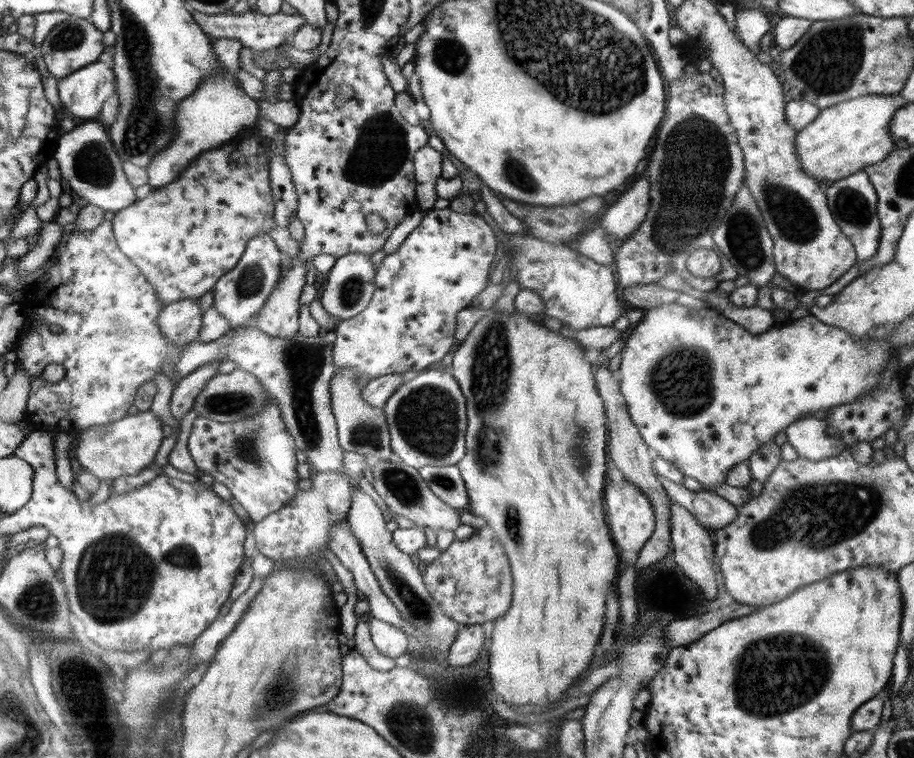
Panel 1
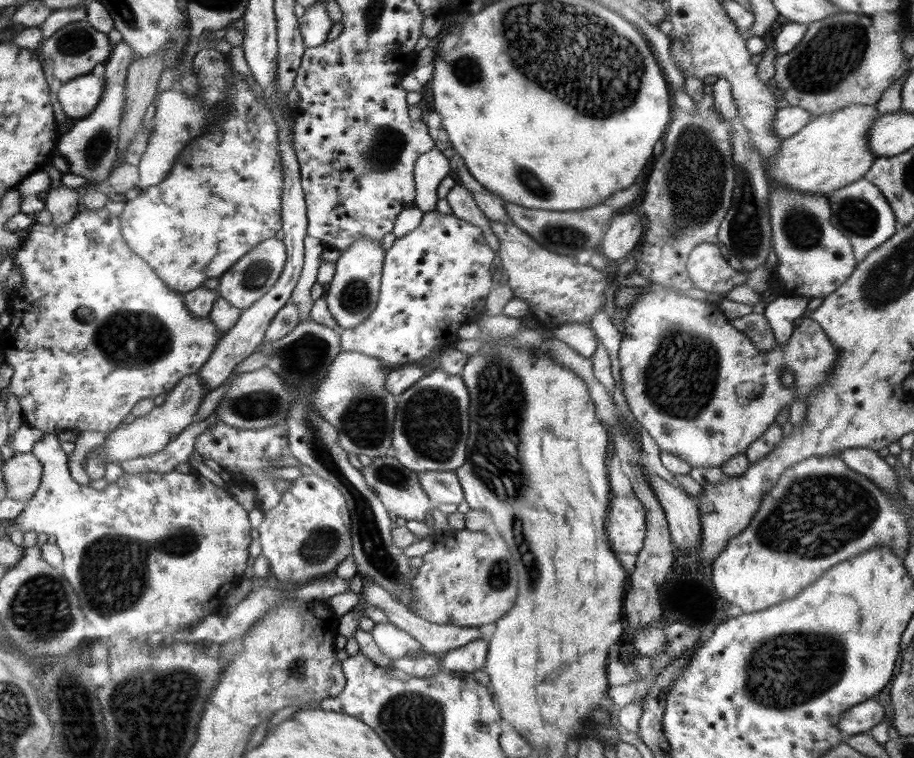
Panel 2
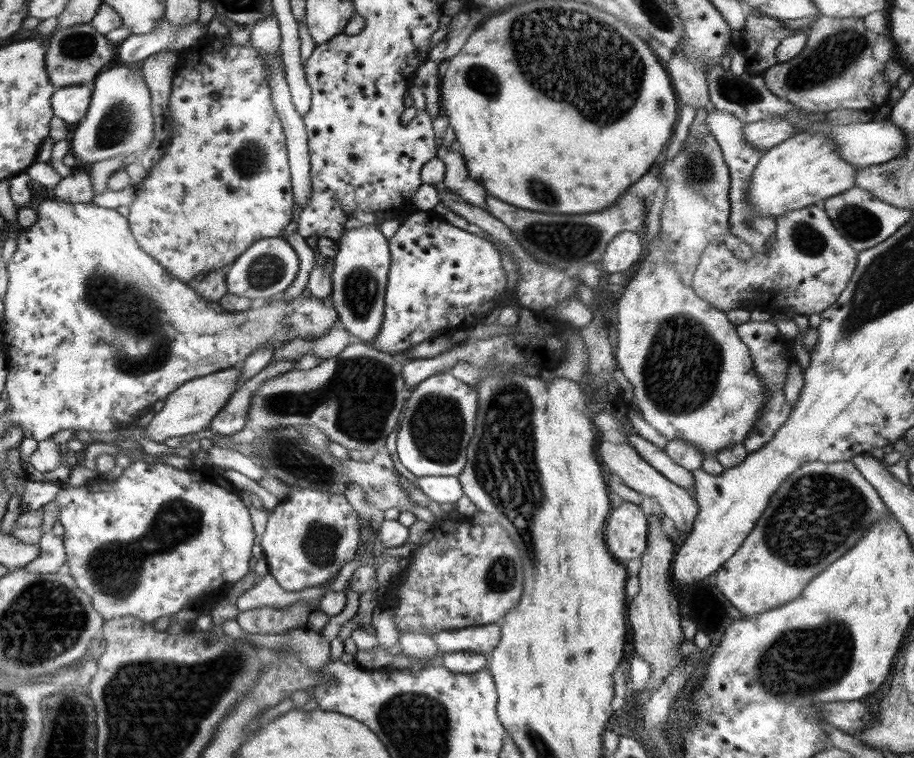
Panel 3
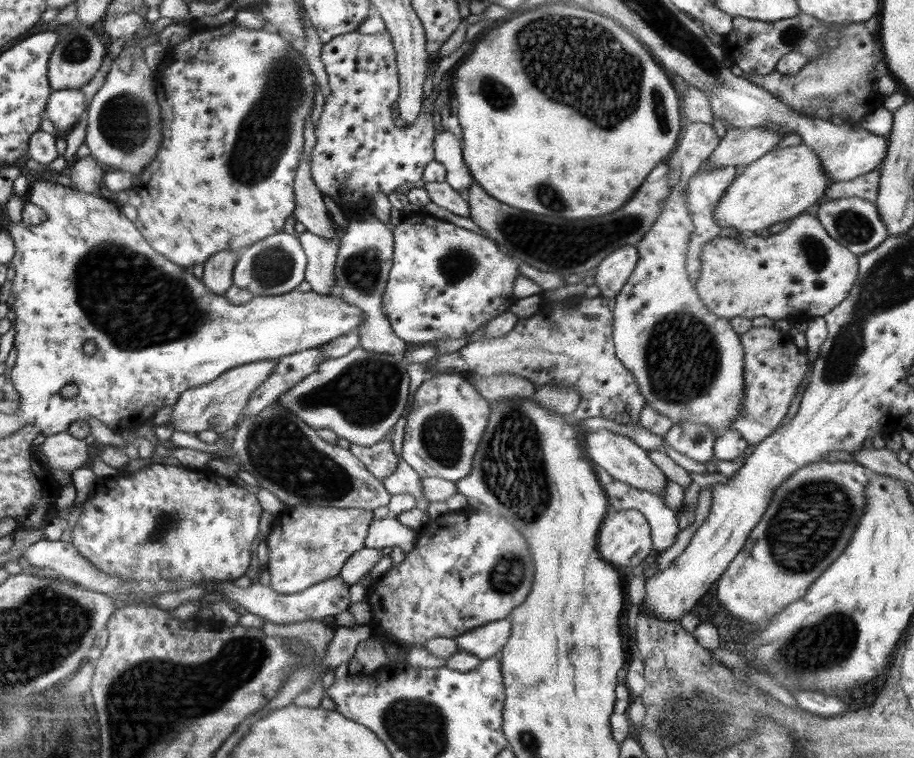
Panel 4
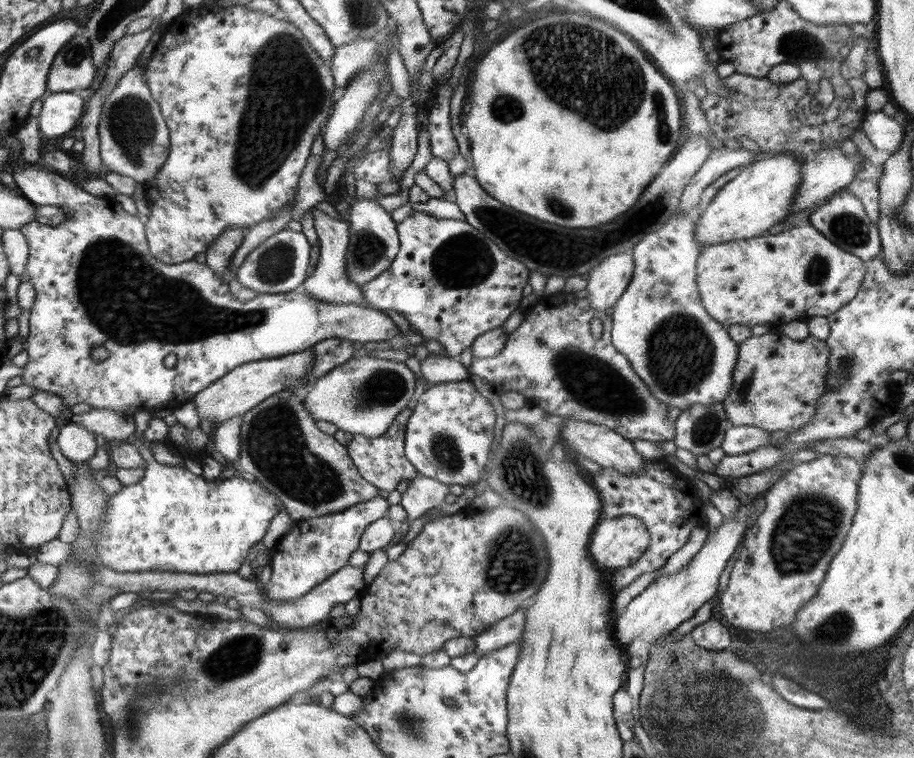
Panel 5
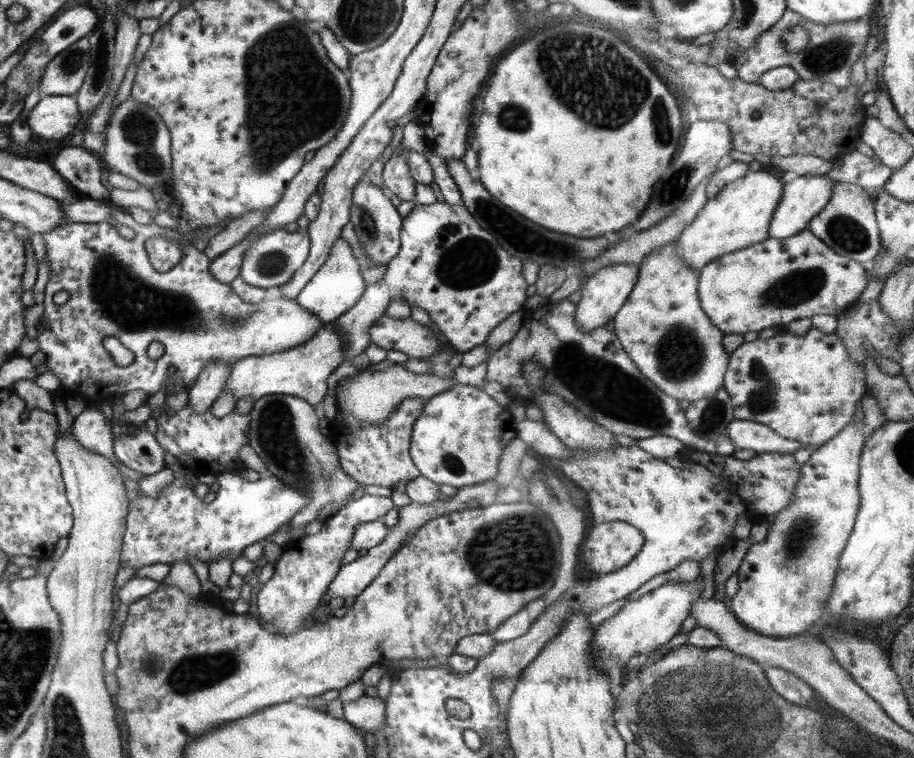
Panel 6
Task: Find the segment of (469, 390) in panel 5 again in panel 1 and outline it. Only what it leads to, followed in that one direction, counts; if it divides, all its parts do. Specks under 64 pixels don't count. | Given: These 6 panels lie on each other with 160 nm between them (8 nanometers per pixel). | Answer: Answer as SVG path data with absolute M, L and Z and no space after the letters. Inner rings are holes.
M425 369L417 374L411 374L387 400L383 414L388 422L392 450L397 460L403 464L420 470L429 465L458 465L458 462L464 459L464 440L467 430L466 402L458 382L449 369L444 371Z

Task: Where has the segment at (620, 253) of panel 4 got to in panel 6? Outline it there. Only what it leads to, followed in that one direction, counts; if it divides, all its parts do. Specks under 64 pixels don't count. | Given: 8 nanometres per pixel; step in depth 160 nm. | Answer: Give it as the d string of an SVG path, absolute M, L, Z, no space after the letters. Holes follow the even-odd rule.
M615 264L601 268L589 277L583 279L580 294L581 299L576 304L576 326L582 332L591 332L601 326L611 326L616 313L622 308L629 294L632 292L639 275L638 264Z

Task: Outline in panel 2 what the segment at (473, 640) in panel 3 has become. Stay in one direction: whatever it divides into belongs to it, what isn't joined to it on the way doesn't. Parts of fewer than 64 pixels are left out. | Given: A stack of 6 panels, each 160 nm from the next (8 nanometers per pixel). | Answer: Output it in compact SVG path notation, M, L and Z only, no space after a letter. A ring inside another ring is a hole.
M358 572L358 575L362 577L362 594L366 597L368 605L378 607L384 612L384 616L386 616L388 622L397 626L400 630L407 632L411 637L414 637L421 644L423 654L429 653L430 655L441 656L450 650L468 644L468 642L472 640L481 638L479 627L436 624L420 618L417 614L414 614L408 606L396 600L385 588L382 588L377 582L374 582L369 574L361 574L361 572Z

